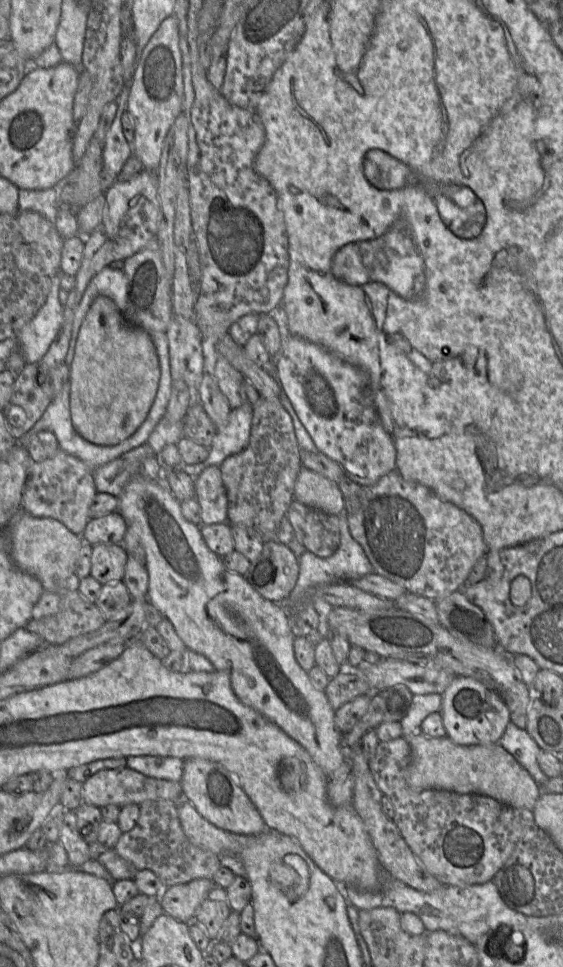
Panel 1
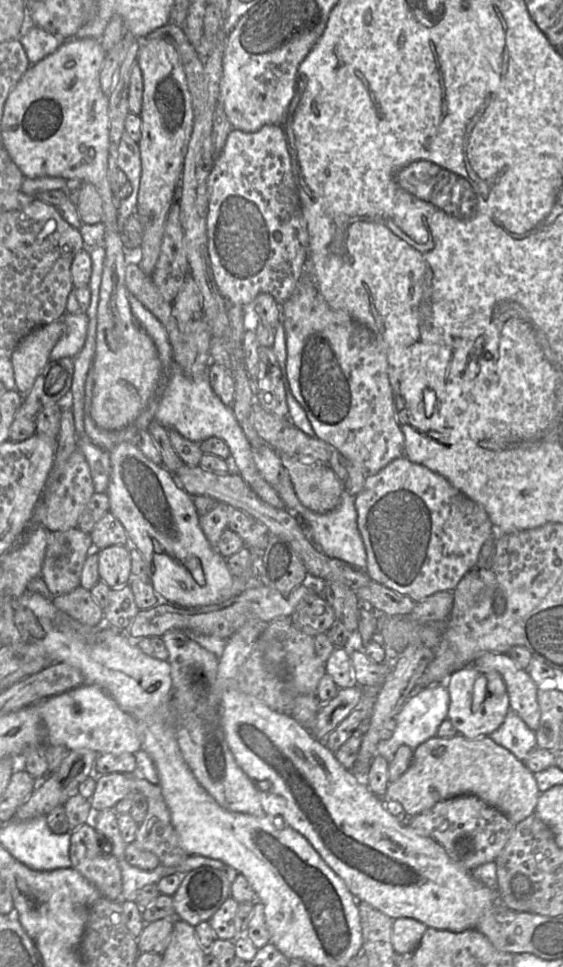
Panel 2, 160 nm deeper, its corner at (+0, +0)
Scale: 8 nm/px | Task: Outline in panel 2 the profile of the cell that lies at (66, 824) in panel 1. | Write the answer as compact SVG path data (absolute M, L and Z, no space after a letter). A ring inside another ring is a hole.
M91 822L71 832L69 857L71 867L90 881L102 897L121 900L123 884L119 861L110 842L91 827Z

